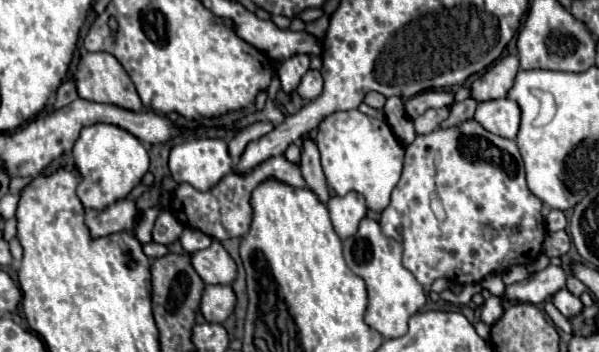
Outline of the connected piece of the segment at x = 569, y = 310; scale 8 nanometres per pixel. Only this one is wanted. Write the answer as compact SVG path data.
M561 289L561 291L553 293L553 295L551 295L551 303L553 303L565 317L577 315L577 313L583 309L583 303L579 301L579 297L575 297L573 293L569 293L567 289Z

